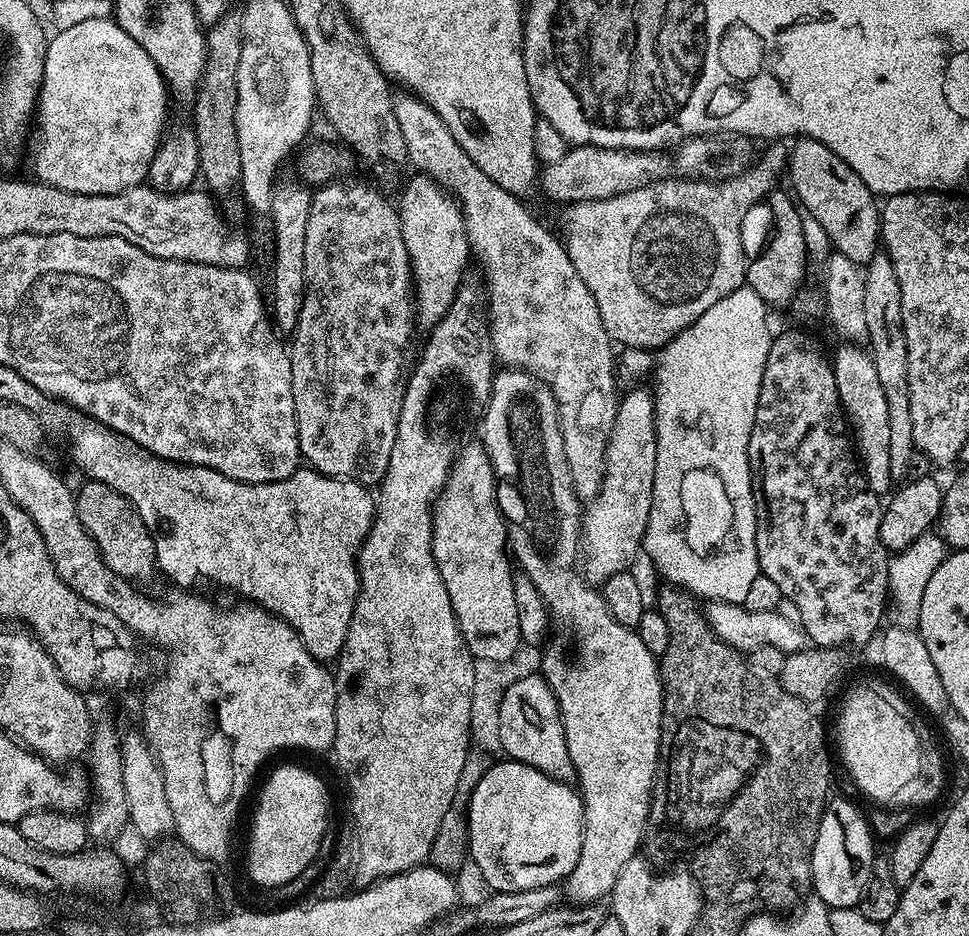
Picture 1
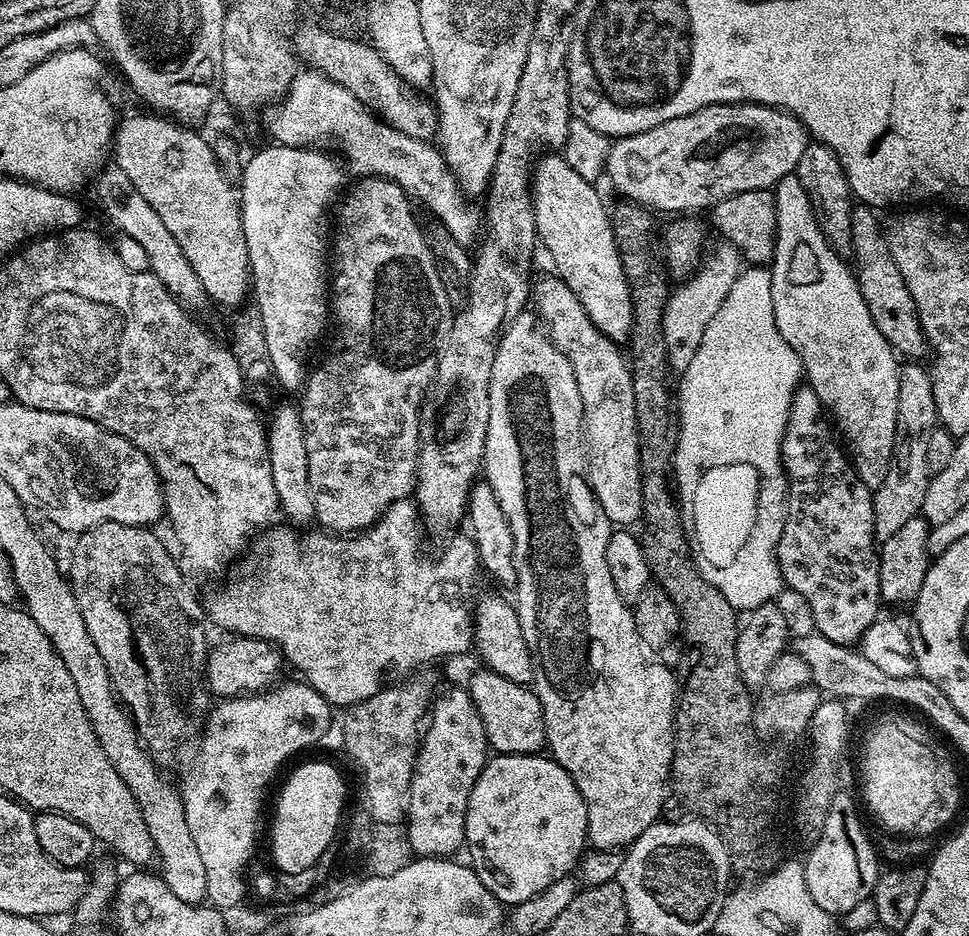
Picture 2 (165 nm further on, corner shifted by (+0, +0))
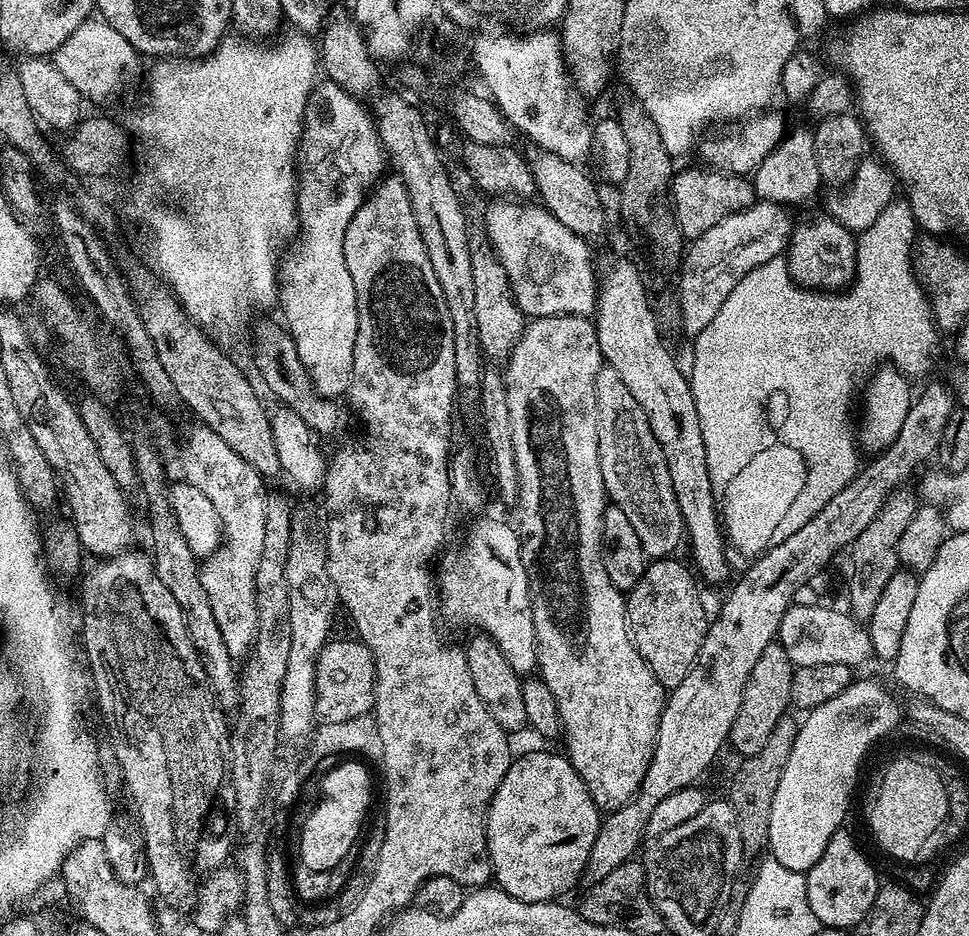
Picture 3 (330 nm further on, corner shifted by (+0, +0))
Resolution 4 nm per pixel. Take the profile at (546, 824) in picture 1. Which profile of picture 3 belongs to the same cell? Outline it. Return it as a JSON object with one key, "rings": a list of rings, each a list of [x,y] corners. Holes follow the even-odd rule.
{"rings":[[[528,752],[525,756],[517,755],[512,761],[510,770],[506,770],[506,778],[502,778],[502,786],[494,794],[494,798],[488,804],[488,817],[484,825],[486,826],[486,842],[488,843],[488,853],[492,863],[492,875],[495,887],[501,888],[506,894],[518,898],[522,902],[542,902],[543,900],[556,900],[563,892],[568,892],[577,883],[581,883],[584,867],[588,865],[590,858],[590,846],[594,846],[594,838],[600,829],[602,819],[601,809],[597,808],[594,798],[586,790],[582,778],[574,770],[574,766],[568,761],[567,755],[556,752]]]}

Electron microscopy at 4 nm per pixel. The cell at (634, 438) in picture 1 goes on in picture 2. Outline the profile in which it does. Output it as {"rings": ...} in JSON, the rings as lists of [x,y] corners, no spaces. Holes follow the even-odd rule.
{"rings":[[[720,242],[716,249],[709,251],[701,259],[699,268],[679,285],[680,288],[668,297],[668,305],[662,314],[662,336],[666,338],[666,354],[668,366],[673,373],[683,374],[686,366],[694,359],[694,353],[702,342],[702,334],[706,334],[706,326],[718,314],[718,306],[726,302],[726,294],[730,294],[730,286],[740,277],[746,267],[746,261],[734,245]]]}

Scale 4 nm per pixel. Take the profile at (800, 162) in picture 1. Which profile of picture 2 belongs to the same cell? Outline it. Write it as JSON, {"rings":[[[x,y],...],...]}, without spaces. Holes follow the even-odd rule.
{"rings":[[[856,206],[852,210],[852,247],[850,252],[851,255],[856,255],[856,264],[854,260],[856,281],[860,283],[862,298],[866,298],[866,306],[870,310],[870,318],[874,318],[874,326],[878,326],[878,330],[882,330],[882,338],[886,338],[886,342],[890,342],[892,351],[905,361],[920,362],[923,361],[924,355],[925,357],[929,355],[928,340],[920,325],[918,310],[914,306],[914,298],[910,298],[910,290],[906,290],[906,282],[898,270],[898,262],[894,262],[894,254],[890,254],[888,237],[882,227],[882,220],[880,224],[880,220],[876,216],[879,215],[867,206]]]}

